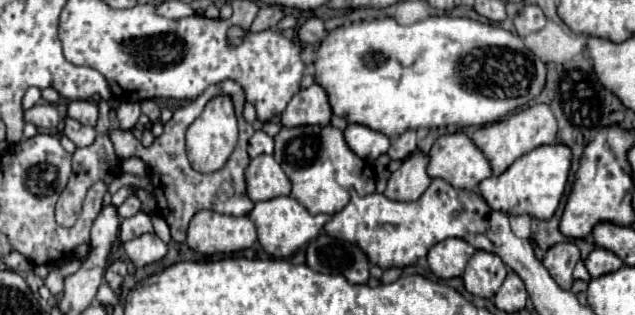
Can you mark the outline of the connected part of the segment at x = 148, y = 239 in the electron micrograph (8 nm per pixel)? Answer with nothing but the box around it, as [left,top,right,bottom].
[123,234,167,268]

